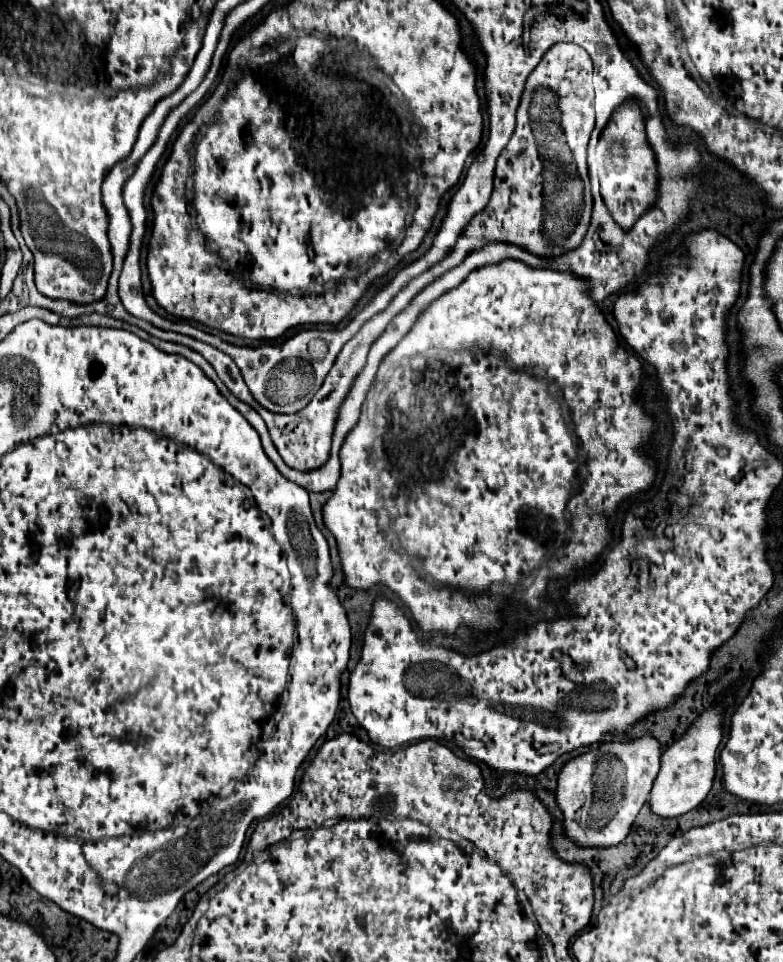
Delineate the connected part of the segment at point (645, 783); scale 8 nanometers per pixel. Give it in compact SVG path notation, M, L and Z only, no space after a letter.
M644 735L634 741L602 743L598 749L592 749L590 753L584 753L568 761L560 771L558 789L556 789L556 803L558 803L558 809L562 811L562 827L564 827L566 839L570 839L576 847L582 847L582 849L600 849L600 847L620 845L628 837L638 811L648 801L658 769L660 769L660 743L652 735Z

